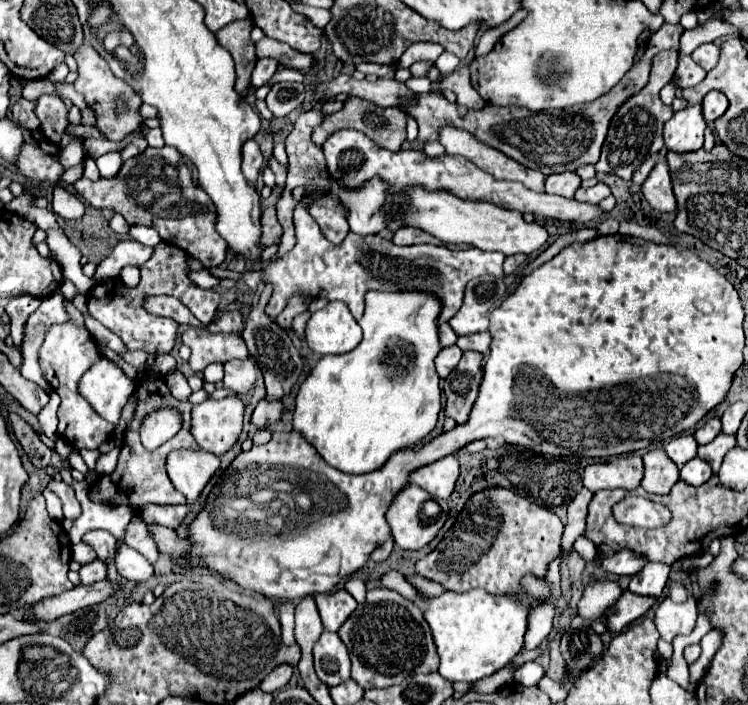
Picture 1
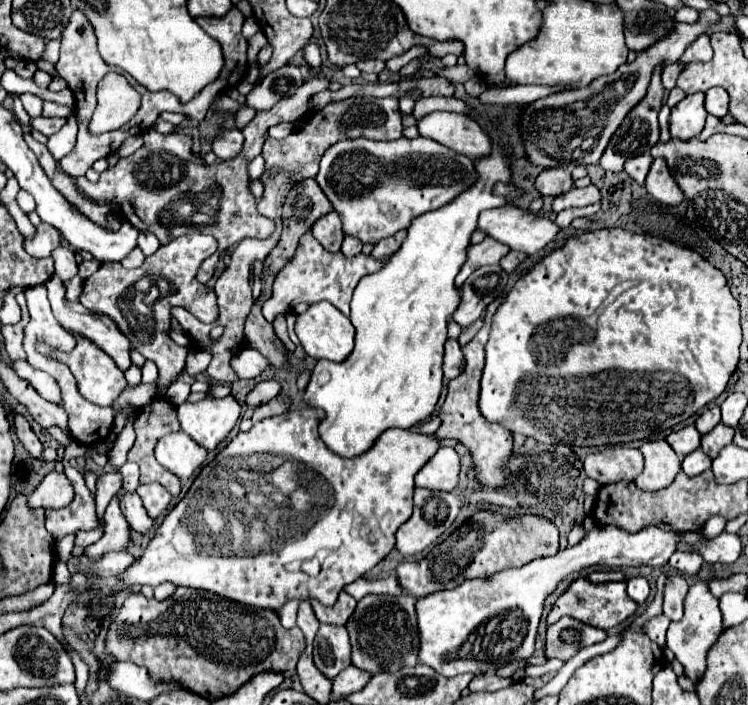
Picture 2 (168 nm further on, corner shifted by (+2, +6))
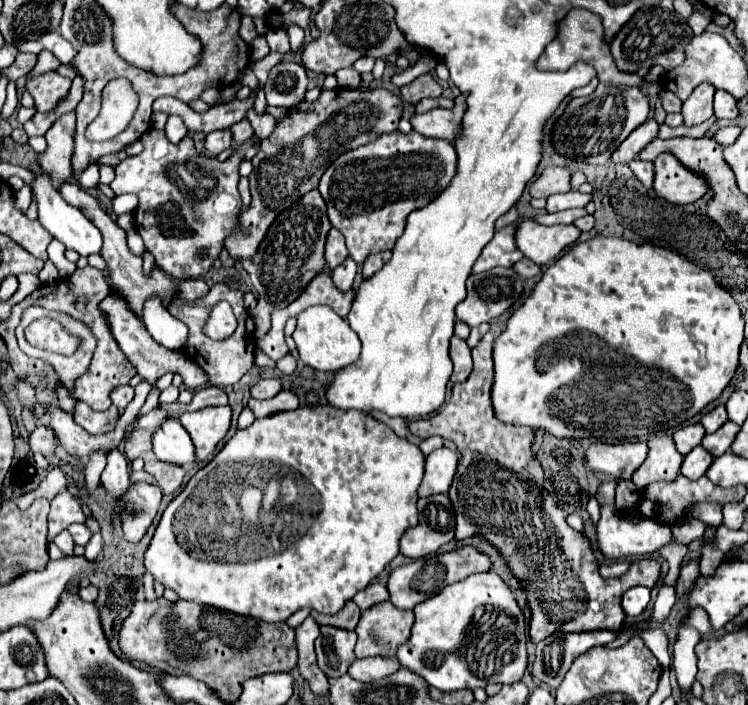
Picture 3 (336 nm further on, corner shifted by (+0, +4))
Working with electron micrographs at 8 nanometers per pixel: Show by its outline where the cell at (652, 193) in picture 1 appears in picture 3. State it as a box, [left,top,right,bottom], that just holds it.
[654,153,708,205]

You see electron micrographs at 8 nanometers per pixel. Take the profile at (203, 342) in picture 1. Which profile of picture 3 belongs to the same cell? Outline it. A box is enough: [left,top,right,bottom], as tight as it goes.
[206,303,236,339]

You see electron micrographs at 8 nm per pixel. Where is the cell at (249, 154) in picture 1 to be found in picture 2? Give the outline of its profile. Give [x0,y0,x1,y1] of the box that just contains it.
[212,129,244,161]

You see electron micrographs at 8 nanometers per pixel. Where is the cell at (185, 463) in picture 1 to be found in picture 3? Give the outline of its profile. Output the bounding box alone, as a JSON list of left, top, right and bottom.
[152,419,196,467]

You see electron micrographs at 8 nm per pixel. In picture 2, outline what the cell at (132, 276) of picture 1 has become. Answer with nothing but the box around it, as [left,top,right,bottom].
[122,247,146,269]

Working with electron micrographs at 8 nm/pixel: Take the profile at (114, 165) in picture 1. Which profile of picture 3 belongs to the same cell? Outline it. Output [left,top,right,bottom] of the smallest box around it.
[78,163,98,189]

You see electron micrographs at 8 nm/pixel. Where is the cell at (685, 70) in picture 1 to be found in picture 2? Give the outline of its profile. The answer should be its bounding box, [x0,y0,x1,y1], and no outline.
[662,63,684,91]

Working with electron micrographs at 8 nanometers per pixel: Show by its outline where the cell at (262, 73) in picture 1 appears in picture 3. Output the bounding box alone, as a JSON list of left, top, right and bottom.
[266,31,290,53]

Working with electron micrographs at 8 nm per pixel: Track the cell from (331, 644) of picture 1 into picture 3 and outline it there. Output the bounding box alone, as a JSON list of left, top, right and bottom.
[316,627,356,677]

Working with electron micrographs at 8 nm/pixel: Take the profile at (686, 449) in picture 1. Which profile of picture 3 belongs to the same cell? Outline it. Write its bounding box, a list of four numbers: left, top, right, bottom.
[674,423,706,455]

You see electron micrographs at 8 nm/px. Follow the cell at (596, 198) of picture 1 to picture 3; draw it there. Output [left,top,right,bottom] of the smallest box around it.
[546,191,592,213]

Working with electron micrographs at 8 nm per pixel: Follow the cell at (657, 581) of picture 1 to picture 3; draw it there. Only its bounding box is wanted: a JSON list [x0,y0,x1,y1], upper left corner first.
[622,587,650,615]

